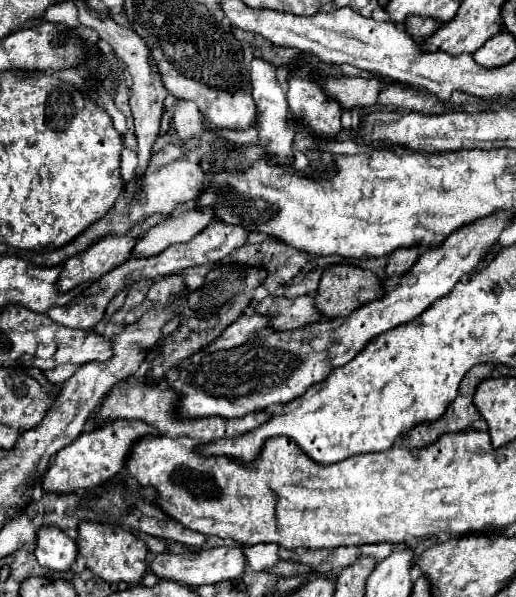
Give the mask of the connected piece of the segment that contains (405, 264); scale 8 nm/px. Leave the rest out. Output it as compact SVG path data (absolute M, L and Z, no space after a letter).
M419 247L393 251L387 261L387 277L397 277L397 275L407 273L413 267L413 263L417 261L417 257L419 257Z

